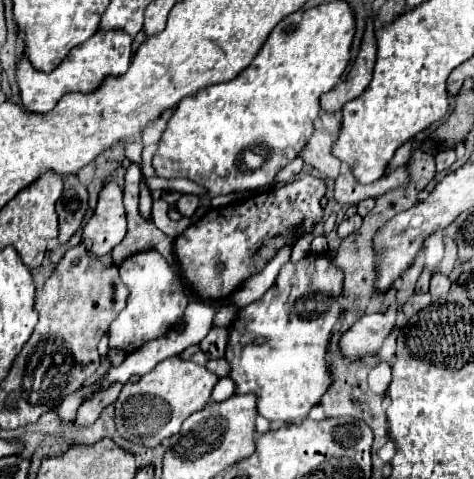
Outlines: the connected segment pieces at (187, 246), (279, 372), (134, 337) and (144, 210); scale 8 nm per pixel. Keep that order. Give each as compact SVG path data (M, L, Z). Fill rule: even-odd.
M306 175L284 183L268 193L236 199L226 207L210 209L202 219L184 229L174 241L174 253L182 269L182 277L196 285L196 291L206 301L230 297L246 279L260 273L276 253L286 247L296 229L312 233L324 221L322 197L326 183L318 177ZM218 267L224 267L222 273Z
M310 253L298 263L286 263L276 279L276 283L266 291L266 295L238 311L238 319L230 325L230 341L226 347L226 359L232 363L230 377L236 383L238 393L258 395L258 415L268 421L300 421L308 417L310 409L320 403L322 395L332 387L332 371L328 365L328 343L332 329L342 315L342 283L344 273L332 261L330 255ZM256 339L264 343L256 345Z
M158 251L134 253L130 259L126 259L120 265L120 277L122 283L128 287L130 297L122 315L118 315L118 319L114 319L114 323L110 325L108 339L110 339L110 349L132 353L144 343L166 335L170 327L184 317L188 299L182 291L178 277L172 273L166 259L158 255Z
M142 175L142 179L140 179L140 213L142 213L144 217L150 217L150 209L152 209L150 187L146 185L146 177Z

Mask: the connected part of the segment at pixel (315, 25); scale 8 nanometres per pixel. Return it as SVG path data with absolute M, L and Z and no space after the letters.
M330 1L330 3L322 3L318 7L312 7L312 9L304 9L304 11L298 11L294 15L290 15L290 19L284 19L272 33L270 33L270 39L266 41L266 47L262 47L262 51L256 55L256 59L250 63L250 67L246 67L236 79L232 81L226 81L226 83L218 83L218 85L210 85L210 87L204 87L202 91L198 91L196 95L190 95L186 99L182 99L174 111L174 115L170 117L168 121L168 127L166 131L162 133L160 141L158 141L158 151L154 155L154 169L156 169L156 175L158 177L188 177L192 179L194 183L202 185L208 189L210 197L216 197L216 195L226 195L226 193L234 193L234 191L252 191L260 185L266 185L274 179L274 175L286 167L290 161L294 161L300 151L304 149L304 145L308 143L312 131L314 131L314 121L318 119L320 115L320 95L322 93L328 93L330 89L334 89L334 85L340 81L342 73L346 71L348 63L350 63L350 49L352 49L352 41L354 41L354 35L356 35L356 15L352 11L352 7L346 3L346 1Z

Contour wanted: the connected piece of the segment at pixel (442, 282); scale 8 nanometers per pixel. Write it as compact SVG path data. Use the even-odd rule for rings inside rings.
M434 273L432 275L432 281L430 281L430 295L432 295L432 301L444 301L446 295L450 293L450 279L446 275L440 275L440 273Z

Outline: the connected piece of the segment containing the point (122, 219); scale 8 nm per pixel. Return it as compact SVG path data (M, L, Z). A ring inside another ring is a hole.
M114 181L106 183L98 197L98 207L86 223L82 241L94 255L110 253L126 235L126 209L124 193Z

